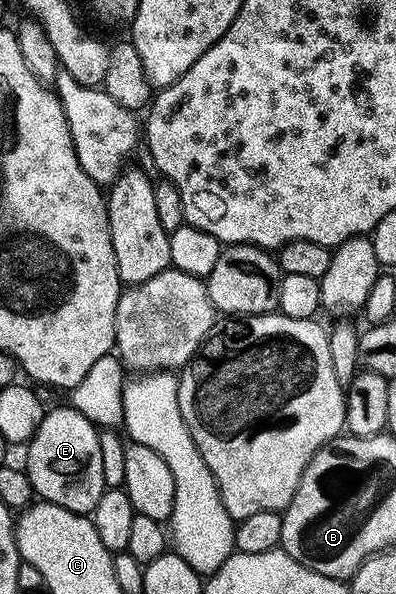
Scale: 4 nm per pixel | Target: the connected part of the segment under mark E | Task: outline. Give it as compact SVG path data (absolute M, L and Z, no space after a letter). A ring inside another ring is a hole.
M71 405L56 407L47 412L44 420L38 425L38 429L32 434L26 444L28 450L28 464L26 470L28 480L32 483L33 492L43 502L62 505L79 515L88 515L98 505L98 497L106 490L102 473L102 452L99 448L98 427L83 416Z

